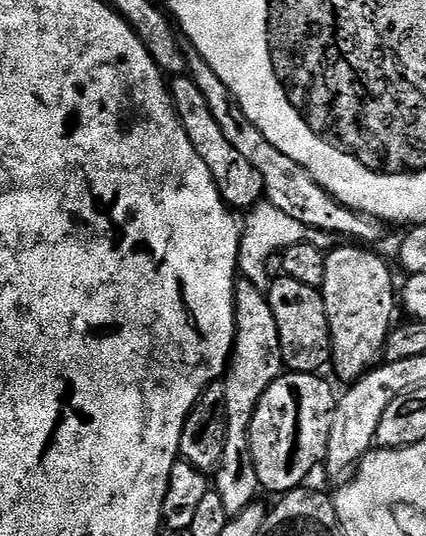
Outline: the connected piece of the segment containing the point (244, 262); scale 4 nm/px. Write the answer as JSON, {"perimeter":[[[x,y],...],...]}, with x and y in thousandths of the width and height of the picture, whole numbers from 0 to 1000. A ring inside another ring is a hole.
{"perimeter":[[[610,373],[601,377],[568,407],[561,509],[601,534],[627,535],[634,526],[629,487],[648,472],[650,479],[660,470],[681,465],[683,459],[702,451],[732,453],[749,466],[768,470],[789,463],[793,444],[791,438],[765,429],[728,425],[718,418],[700,418],[700,410],[671,403],[671,396],[662,396],[662,388],[643,388],[643,381],[634,375]]]}

